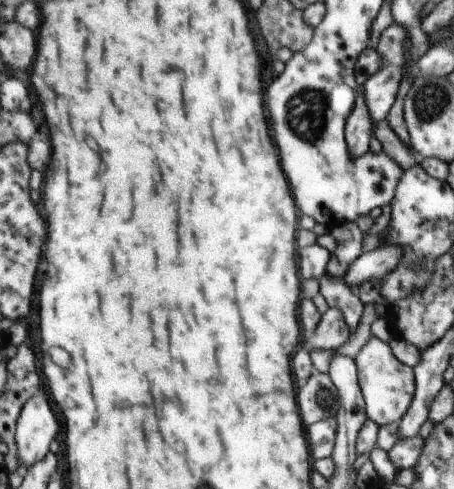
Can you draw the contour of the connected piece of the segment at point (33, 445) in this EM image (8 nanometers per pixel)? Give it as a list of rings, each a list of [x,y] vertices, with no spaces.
[[[41,390],[25,404],[18,420],[16,441],[18,455],[24,464],[23,473],[55,449],[53,440],[59,430],[61,424],[51,406],[51,400],[45,390]]]

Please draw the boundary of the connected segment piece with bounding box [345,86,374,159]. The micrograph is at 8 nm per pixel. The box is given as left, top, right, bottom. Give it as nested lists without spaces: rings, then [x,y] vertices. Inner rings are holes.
[[[362,86],[359,87],[355,106],[345,121],[346,148],[351,150],[353,159],[361,156],[368,150],[368,140],[374,130],[374,124],[369,116],[362,94]]]

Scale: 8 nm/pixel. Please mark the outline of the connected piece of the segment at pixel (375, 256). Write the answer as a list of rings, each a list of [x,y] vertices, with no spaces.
[[[383,244],[372,251],[357,255],[345,269],[343,279],[347,285],[357,288],[362,282],[378,281],[396,268],[399,257],[398,247]]]

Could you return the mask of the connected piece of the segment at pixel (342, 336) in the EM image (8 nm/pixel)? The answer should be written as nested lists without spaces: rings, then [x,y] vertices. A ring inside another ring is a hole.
[[[328,308],[323,314],[316,331],[305,340],[306,348],[311,351],[338,349],[345,344],[349,328],[341,309]]]

